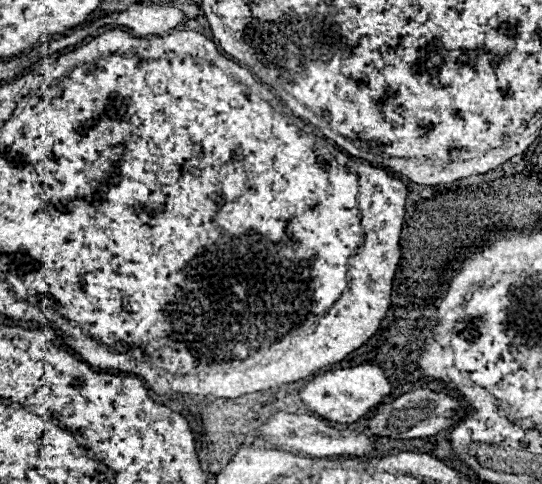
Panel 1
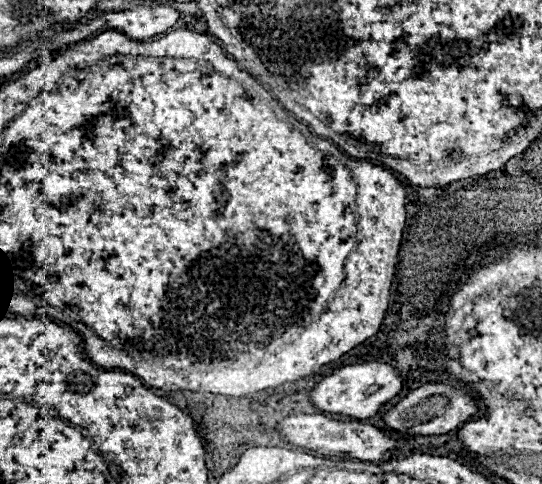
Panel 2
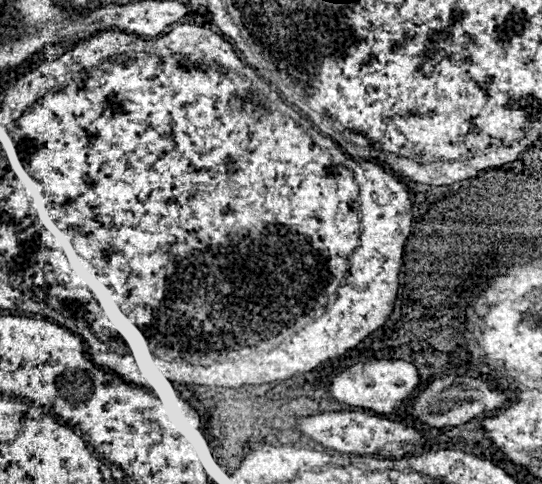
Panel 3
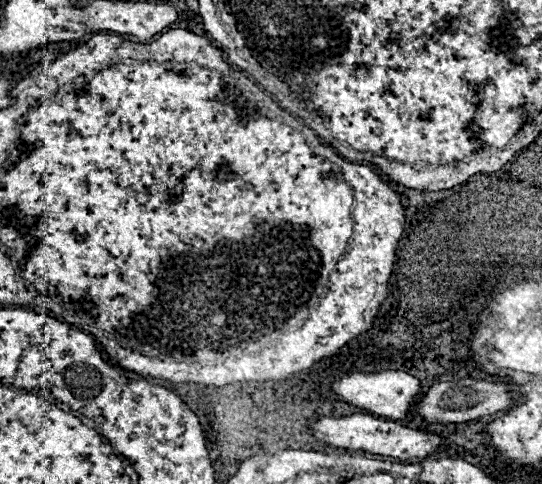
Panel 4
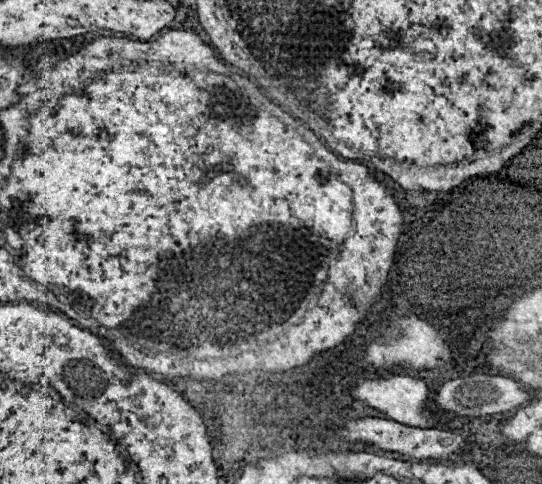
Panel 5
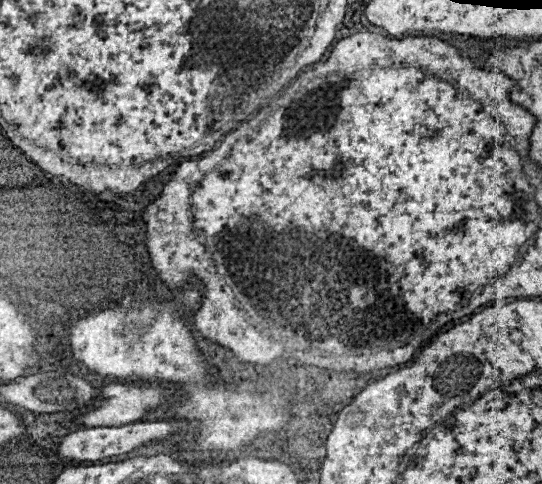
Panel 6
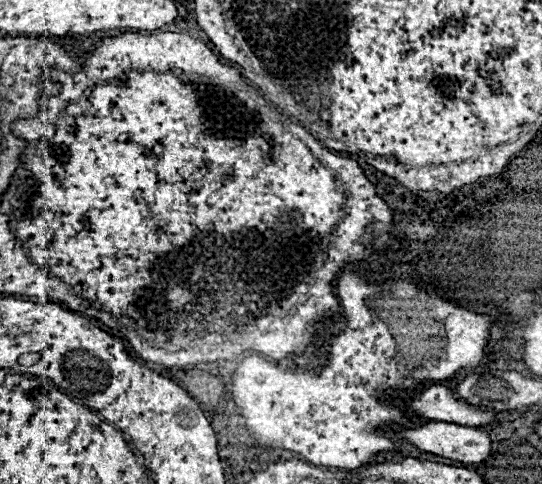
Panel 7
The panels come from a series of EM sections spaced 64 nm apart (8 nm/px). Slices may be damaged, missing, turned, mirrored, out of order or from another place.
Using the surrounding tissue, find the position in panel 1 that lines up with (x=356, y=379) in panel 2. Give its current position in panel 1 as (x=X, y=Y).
(x=356, y=379)

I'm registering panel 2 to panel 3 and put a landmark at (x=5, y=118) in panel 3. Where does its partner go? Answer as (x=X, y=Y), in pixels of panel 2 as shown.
(x=2, y=120)

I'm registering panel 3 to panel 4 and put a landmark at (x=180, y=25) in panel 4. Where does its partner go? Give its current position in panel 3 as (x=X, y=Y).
(x=188, y=20)

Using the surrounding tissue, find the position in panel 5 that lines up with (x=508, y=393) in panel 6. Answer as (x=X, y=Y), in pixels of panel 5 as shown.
(x=33, y=393)

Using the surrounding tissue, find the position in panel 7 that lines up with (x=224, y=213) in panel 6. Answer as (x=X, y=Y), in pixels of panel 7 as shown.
(x=317, y=213)

